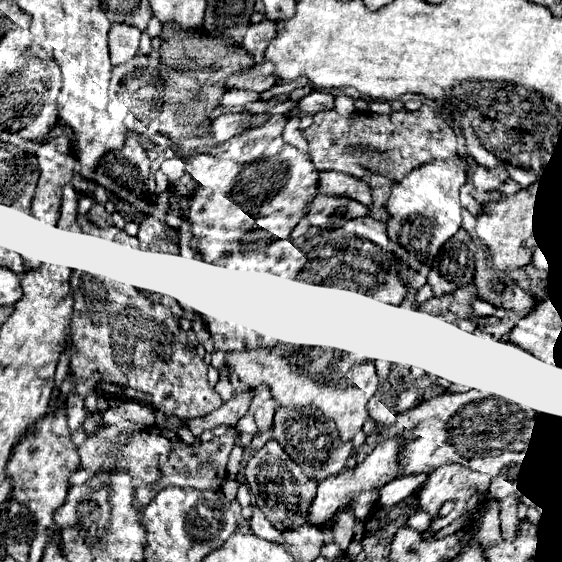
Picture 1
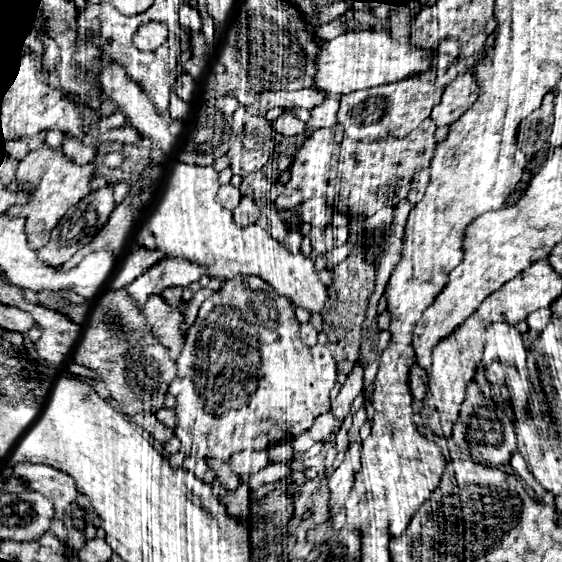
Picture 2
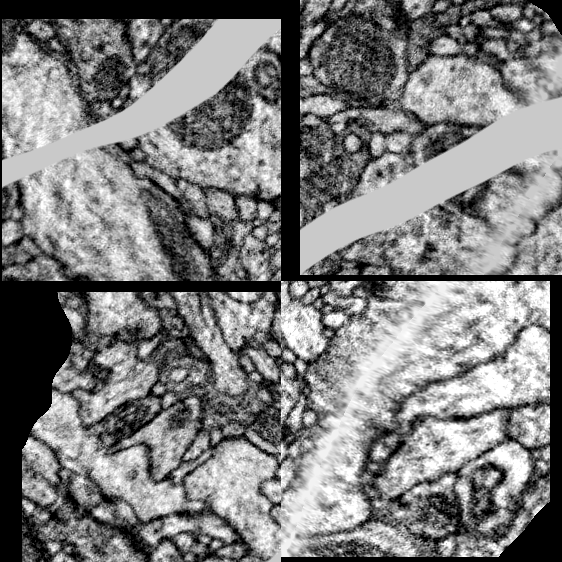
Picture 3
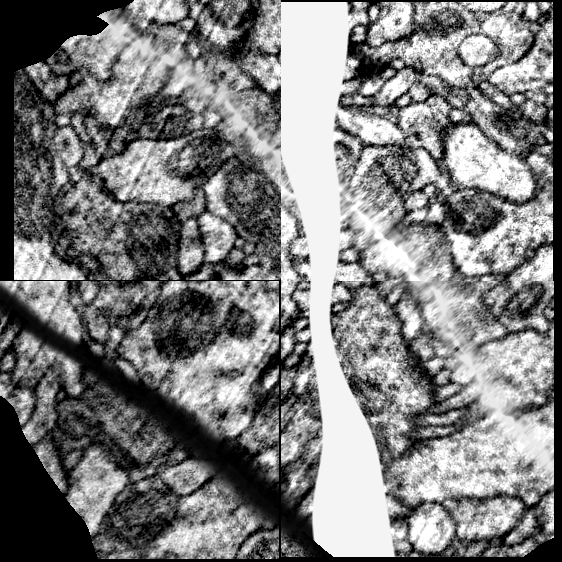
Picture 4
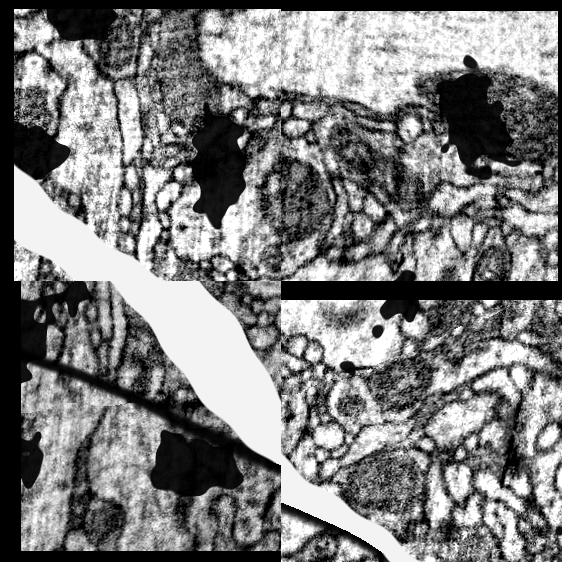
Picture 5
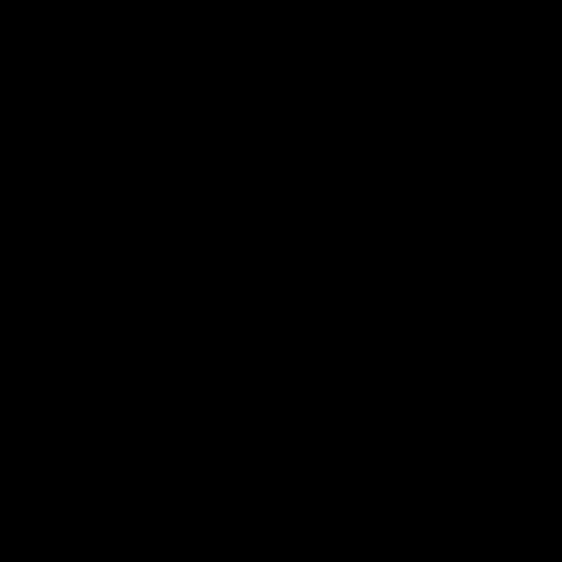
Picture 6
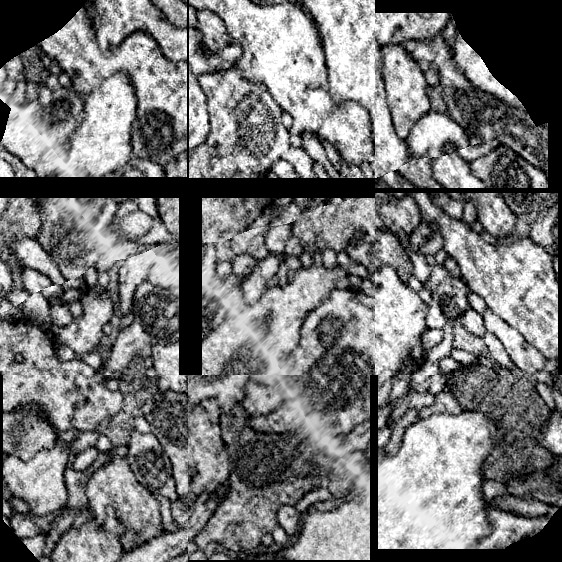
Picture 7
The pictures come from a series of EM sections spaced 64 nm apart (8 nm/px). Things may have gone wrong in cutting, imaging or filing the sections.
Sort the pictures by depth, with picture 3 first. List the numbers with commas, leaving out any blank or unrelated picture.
3, 2, 5, 7, 4, 1

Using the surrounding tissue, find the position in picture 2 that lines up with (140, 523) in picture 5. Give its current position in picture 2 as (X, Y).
(510, 112)

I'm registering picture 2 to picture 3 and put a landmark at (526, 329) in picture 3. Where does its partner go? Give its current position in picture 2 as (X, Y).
(478, 222)

